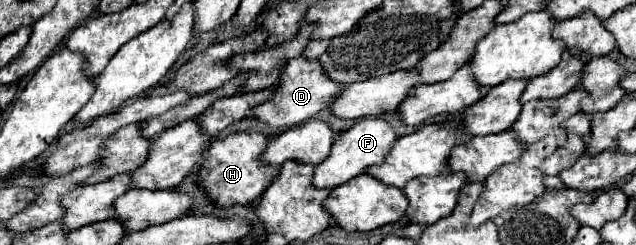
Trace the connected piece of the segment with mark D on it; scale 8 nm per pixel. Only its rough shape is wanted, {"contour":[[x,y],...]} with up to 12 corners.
{"contour":[[317,60],[287,62],[251,116],[293,128],[329,108],[341,84]]}

